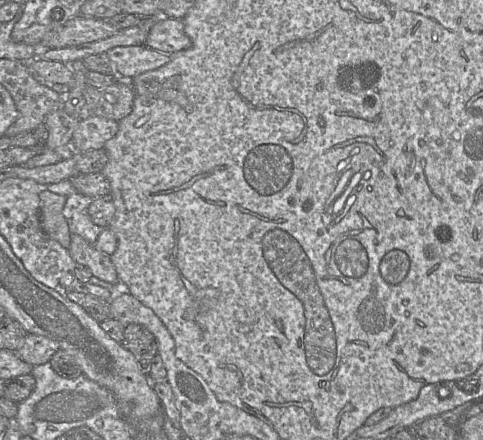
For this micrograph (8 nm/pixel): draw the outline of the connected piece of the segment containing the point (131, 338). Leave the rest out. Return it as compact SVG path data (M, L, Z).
M128 324L124 328L122 346L129 350L145 372L158 354L157 340L144 326Z

